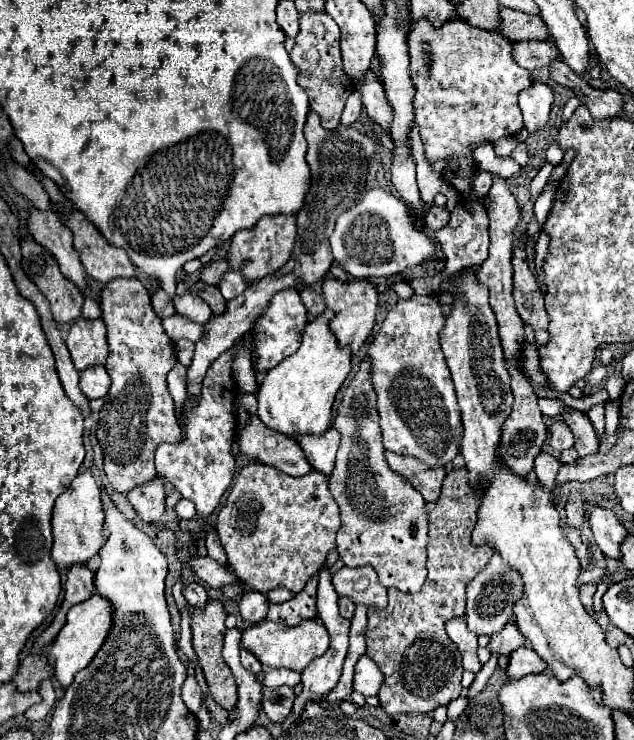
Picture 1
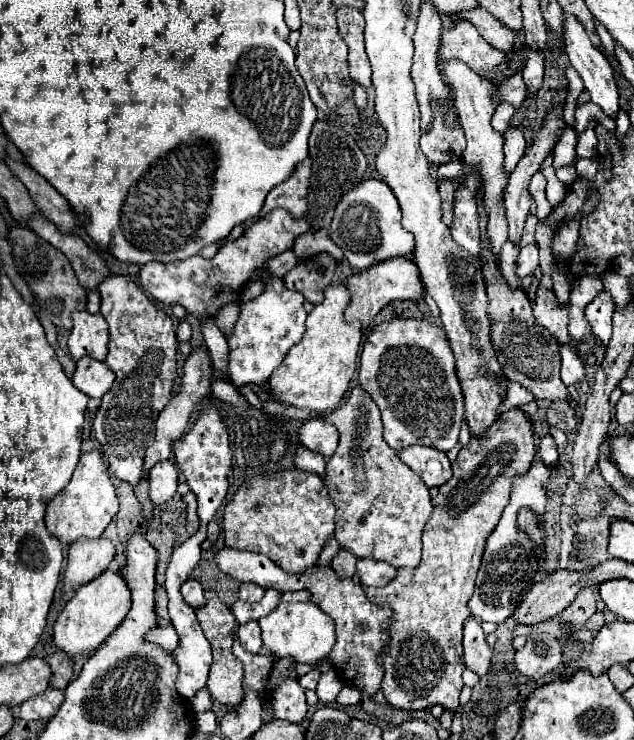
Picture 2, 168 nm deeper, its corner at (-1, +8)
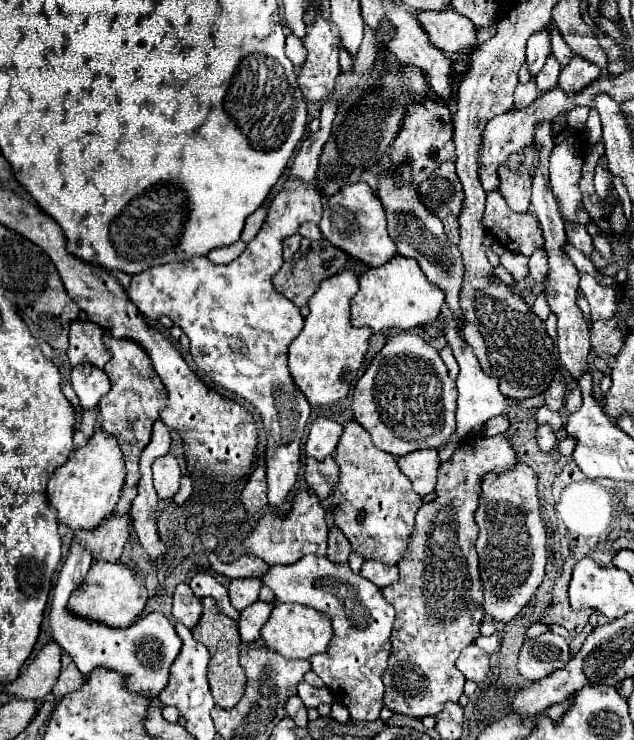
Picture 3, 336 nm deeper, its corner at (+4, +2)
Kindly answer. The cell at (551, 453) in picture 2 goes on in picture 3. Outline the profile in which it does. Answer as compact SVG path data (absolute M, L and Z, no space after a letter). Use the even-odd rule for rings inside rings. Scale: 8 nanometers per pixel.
M544 424L544 426L540 426L536 430L536 440L538 440L538 446L540 446L542 452L552 452L558 446L556 434L554 434L554 430L548 424Z

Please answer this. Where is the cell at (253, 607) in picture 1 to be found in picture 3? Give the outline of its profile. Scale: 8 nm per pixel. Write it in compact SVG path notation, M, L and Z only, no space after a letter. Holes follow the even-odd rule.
M238 578L232 580L228 586L228 594L230 594L230 602L236 610L244 610L248 606L252 606L252 602L258 602L258 592L260 592L260 582L256 582L256 578Z

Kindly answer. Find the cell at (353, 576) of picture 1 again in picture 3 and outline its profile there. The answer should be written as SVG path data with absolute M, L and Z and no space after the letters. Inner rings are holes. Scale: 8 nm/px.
M366 560L366 562L362 564L360 576L368 578L368 580L374 582L376 586L384 588L384 586L394 584L394 582L398 580L398 568L396 568L396 566L384 566L384 564L378 562L378 560Z

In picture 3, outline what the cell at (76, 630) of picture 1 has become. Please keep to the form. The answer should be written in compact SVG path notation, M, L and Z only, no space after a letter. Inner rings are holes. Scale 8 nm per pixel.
M96 562L92 564L80 588L68 600L68 608L72 610L72 614L80 618L90 618L92 622L104 622L116 628L128 628L138 618L138 614L144 610L146 598L148 598L146 586L142 584L140 578L136 578L136 574L128 566Z

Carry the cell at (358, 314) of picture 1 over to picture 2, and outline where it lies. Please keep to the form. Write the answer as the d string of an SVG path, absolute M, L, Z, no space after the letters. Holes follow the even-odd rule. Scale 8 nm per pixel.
M393 256L381 264L375 264L367 270L361 270L357 274L353 274L345 286L351 290L351 304L345 310L345 318L347 320L359 320L363 324L363 328L367 328L371 324L371 320L391 302L395 300L409 300L409 302L417 302L423 296L423 284L419 278L419 268L413 262L411 256Z

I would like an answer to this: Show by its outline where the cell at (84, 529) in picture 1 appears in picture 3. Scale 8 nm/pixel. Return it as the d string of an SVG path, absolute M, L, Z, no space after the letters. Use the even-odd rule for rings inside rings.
M98 430L84 448L74 450L70 454L70 460L60 470L56 470L46 488L48 504L56 510L58 522L72 532L94 530L114 512L114 506L122 492L124 474L126 472L118 442Z

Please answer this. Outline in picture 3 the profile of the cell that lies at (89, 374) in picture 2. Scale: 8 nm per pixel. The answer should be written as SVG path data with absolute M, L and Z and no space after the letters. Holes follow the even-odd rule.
M88 362L78 364L76 368L72 368L70 382L72 382L74 392L80 398L80 406L84 410L96 408L100 398L104 394L108 394L108 390L110 390L110 380L104 374L104 370L96 368L96 366L88 364Z

